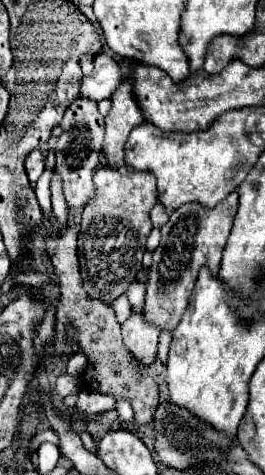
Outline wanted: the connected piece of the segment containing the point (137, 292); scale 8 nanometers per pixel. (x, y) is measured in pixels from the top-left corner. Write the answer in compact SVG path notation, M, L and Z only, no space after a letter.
M146 268L146 278L144 278L144 280L134 278L134 280L128 284L128 288L124 290L124 296L130 300L132 308L136 308L136 310L144 308L144 294L146 294L146 282L148 282L148 274L150 274L150 268Z

